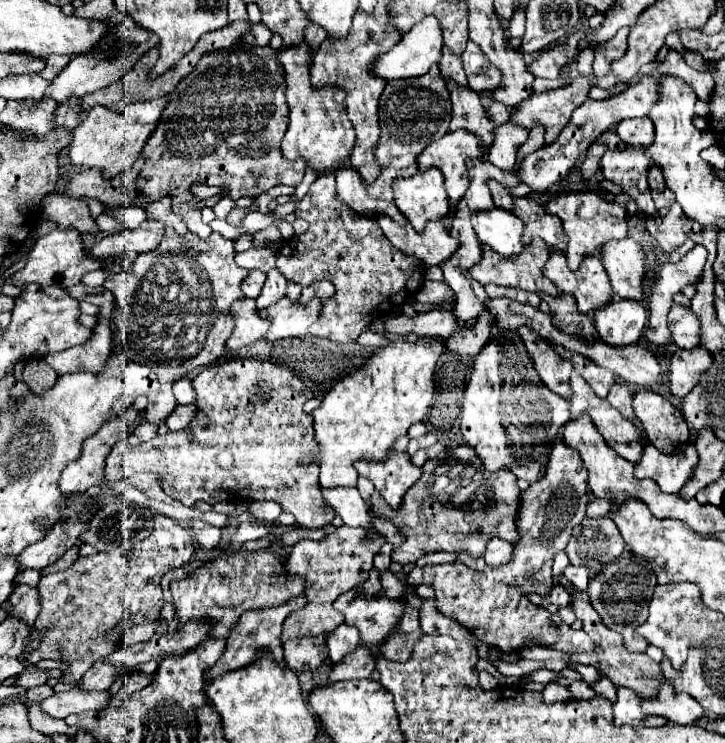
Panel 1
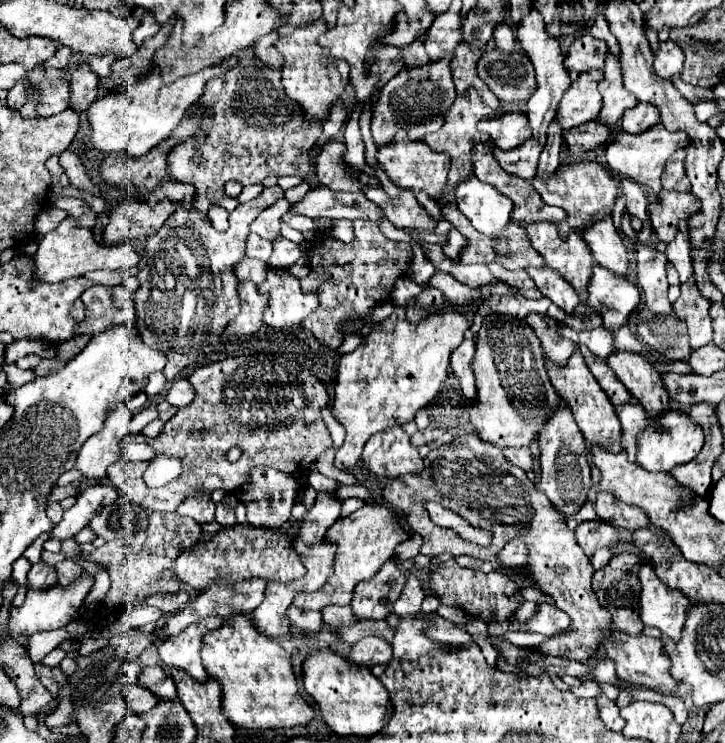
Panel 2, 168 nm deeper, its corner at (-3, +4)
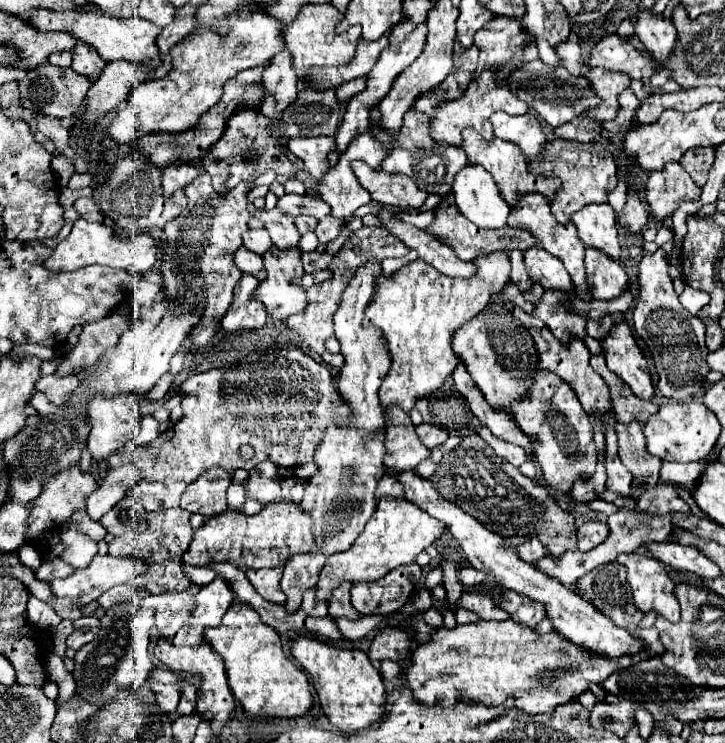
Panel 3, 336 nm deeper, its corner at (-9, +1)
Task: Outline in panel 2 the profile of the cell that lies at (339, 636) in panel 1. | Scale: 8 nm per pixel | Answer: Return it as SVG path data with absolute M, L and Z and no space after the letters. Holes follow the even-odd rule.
M327 606L321 610L321 614L323 614L323 624L331 630L331 634L337 640L341 636L341 628L357 624L357 618L353 616L349 606Z

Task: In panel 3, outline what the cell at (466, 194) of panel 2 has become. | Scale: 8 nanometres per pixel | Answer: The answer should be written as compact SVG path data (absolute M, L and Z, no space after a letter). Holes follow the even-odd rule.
M465 165L453 181L457 209L477 227L497 229L507 225L511 207L501 197L499 187L481 165Z

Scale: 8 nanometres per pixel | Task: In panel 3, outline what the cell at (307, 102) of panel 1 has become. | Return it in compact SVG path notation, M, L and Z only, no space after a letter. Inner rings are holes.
M331 3L323 5L305 5L301 7L299 15L285 27L285 47L291 53L291 63L299 79L305 79L313 67L343 67L343 63L351 61L355 53L355 43L361 37L361 27L349 27L345 33L337 33L337 25L343 19Z

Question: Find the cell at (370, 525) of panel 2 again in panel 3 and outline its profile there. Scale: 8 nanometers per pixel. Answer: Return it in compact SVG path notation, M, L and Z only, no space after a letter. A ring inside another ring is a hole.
M381 497L373 517L367 521L363 533L355 539L351 549L343 551L343 553L335 553L327 559L327 563L319 575L319 583L317 583L319 599L329 599L331 591L335 587L339 587L339 583L343 583L343 581L355 583L355 581L381 579L383 575L387 575L387 571L391 571L399 565L413 563L415 557L423 549L433 545L443 533L445 533L445 529L441 525L441 521L429 517L423 509L409 503L407 499Z

